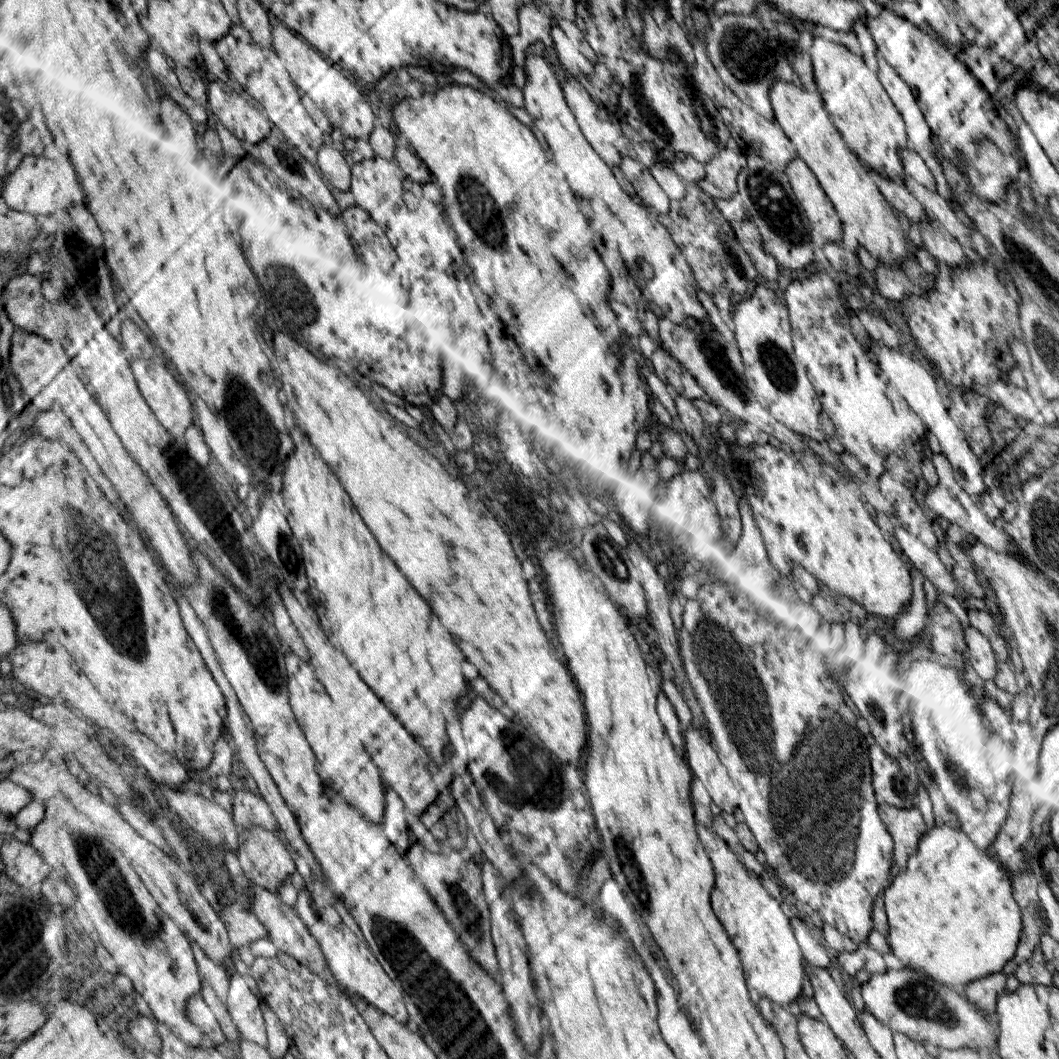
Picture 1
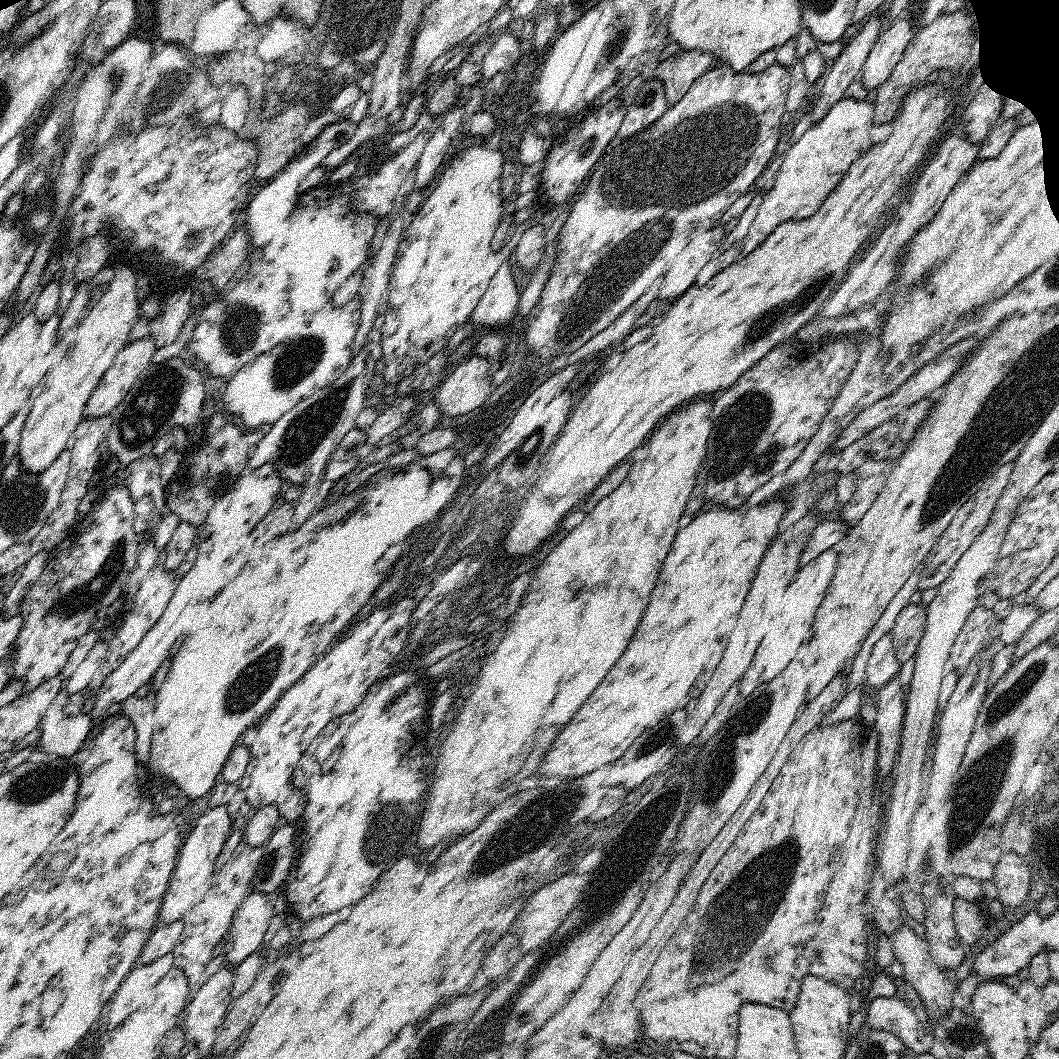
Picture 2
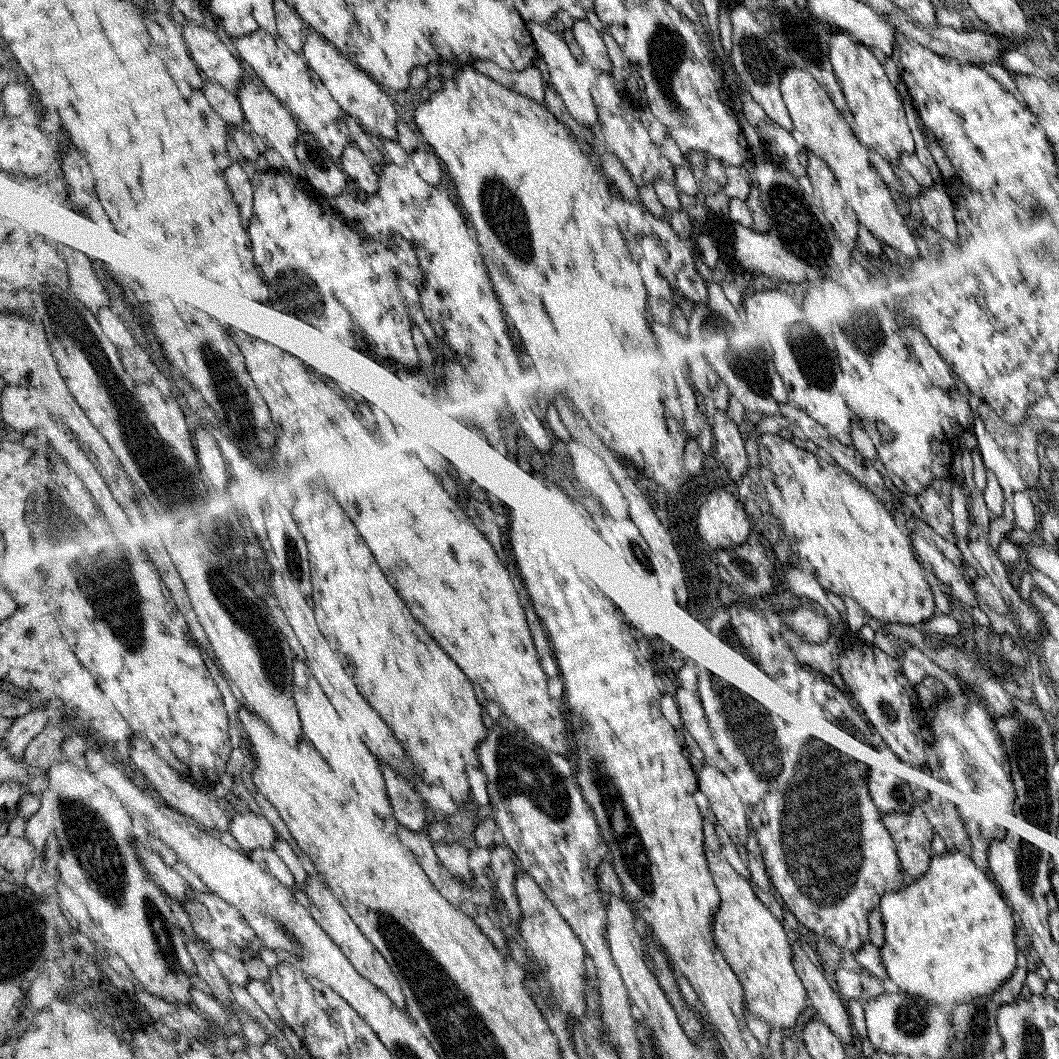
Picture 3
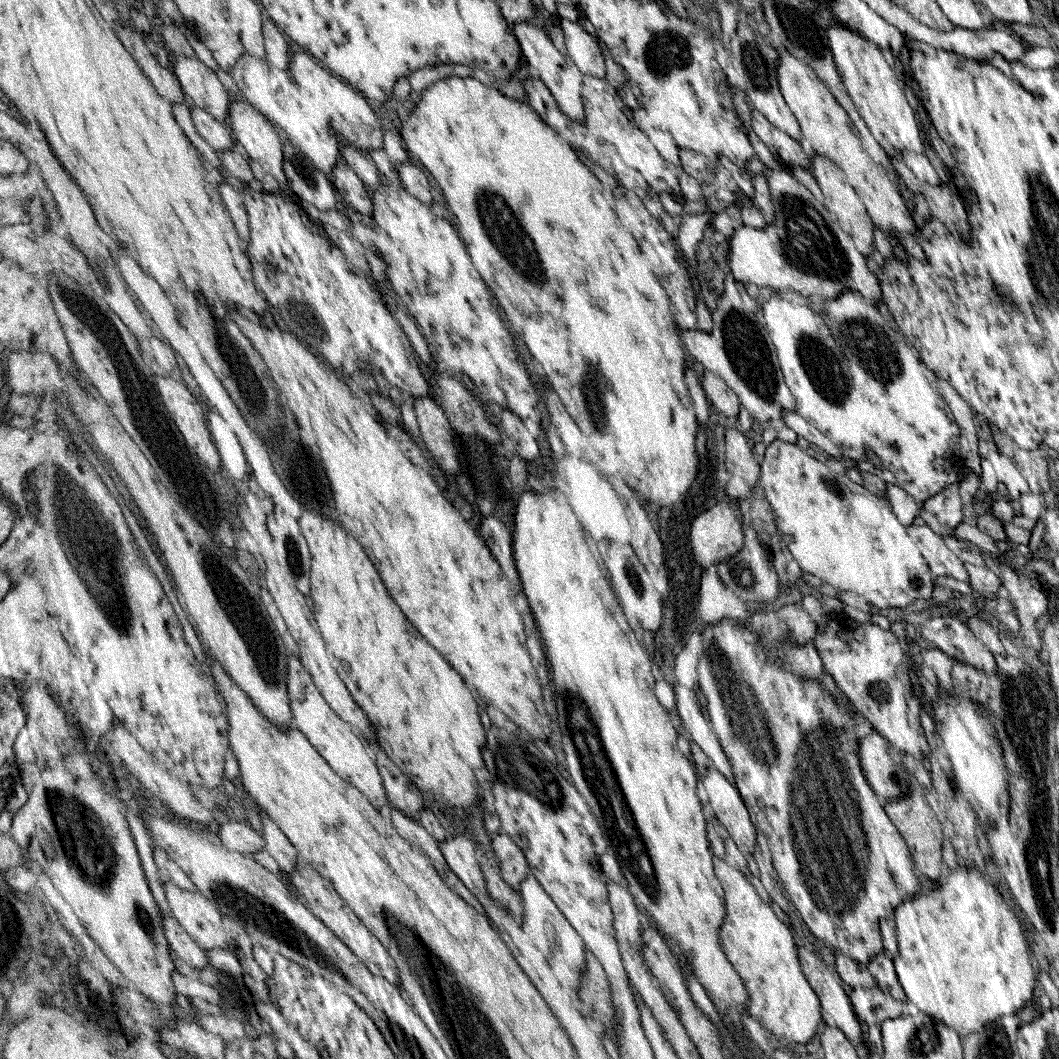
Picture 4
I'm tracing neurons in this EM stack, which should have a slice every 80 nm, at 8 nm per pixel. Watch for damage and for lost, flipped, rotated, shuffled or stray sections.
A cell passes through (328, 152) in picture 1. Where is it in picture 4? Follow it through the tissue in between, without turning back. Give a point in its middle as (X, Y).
(346, 180)

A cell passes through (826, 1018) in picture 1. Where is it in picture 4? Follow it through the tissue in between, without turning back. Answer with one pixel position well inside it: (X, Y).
(839, 1010)

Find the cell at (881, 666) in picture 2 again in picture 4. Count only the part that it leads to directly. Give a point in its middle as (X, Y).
(241, 838)

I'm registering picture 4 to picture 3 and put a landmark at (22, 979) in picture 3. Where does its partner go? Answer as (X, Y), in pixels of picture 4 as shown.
(5, 982)

